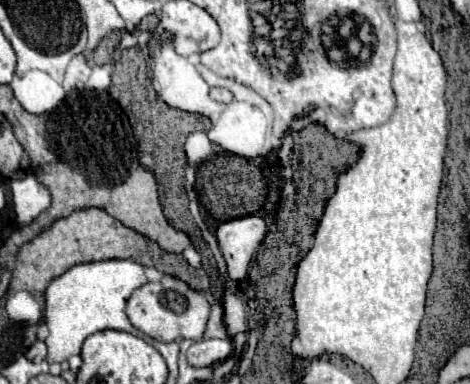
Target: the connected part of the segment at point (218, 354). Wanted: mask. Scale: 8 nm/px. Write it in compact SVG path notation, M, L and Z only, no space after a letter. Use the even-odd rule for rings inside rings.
M231 338L225 340L199 340L187 350L187 362L195 368L213 366L223 362L231 354Z

